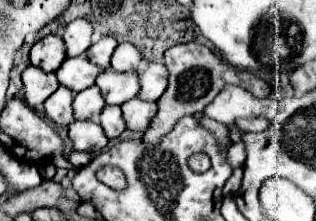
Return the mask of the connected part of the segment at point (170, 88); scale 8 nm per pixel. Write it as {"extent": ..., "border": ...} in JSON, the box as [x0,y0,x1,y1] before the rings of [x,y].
{"extent":[143,41,271,143],"border":[[[195,41],[169,47],[165,51],[165,55],[163,55],[163,63],[165,63],[165,67],[169,71],[169,85],[167,85],[167,91],[157,101],[157,109],[159,111],[157,111],[157,115],[151,121],[151,127],[143,133],[143,143],[159,143],[159,139],[173,129],[177,119],[181,119],[183,115],[201,113],[205,109],[205,105],[211,103],[215,99],[215,95],[227,83],[239,85],[239,87],[247,89],[249,93],[253,93],[259,99],[271,95],[269,83],[265,83],[263,79],[255,77],[251,71],[239,71],[239,69],[231,67],[229,63],[225,63],[223,59],[213,55],[205,45],[195,43]]]}

